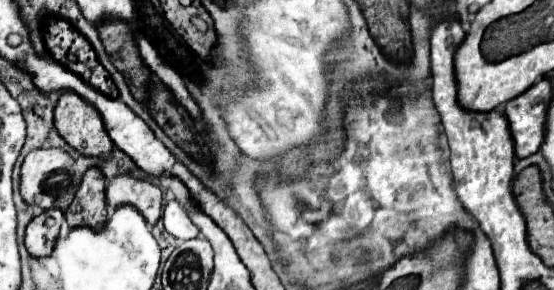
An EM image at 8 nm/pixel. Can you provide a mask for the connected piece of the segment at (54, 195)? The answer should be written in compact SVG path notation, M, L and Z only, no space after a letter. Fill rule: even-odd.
M38 148L32 150L22 164L22 184L20 194L28 204L38 204L42 210L60 208L66 210L74 200L74 194L80 186L82 174L76 172L76 160L62 148Z

